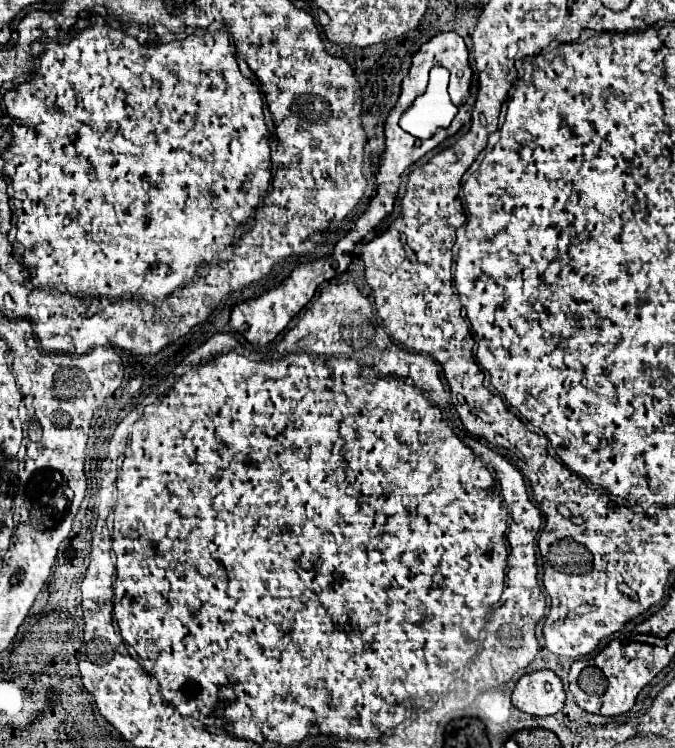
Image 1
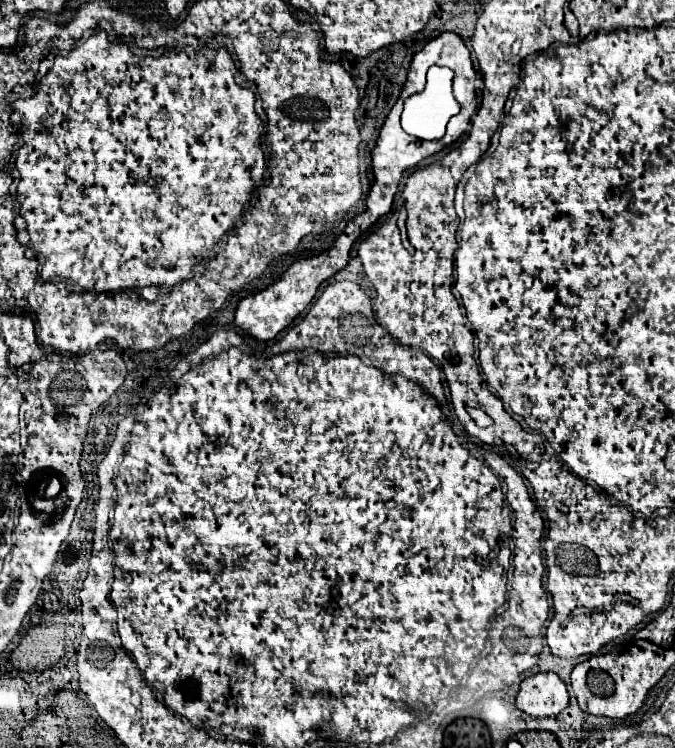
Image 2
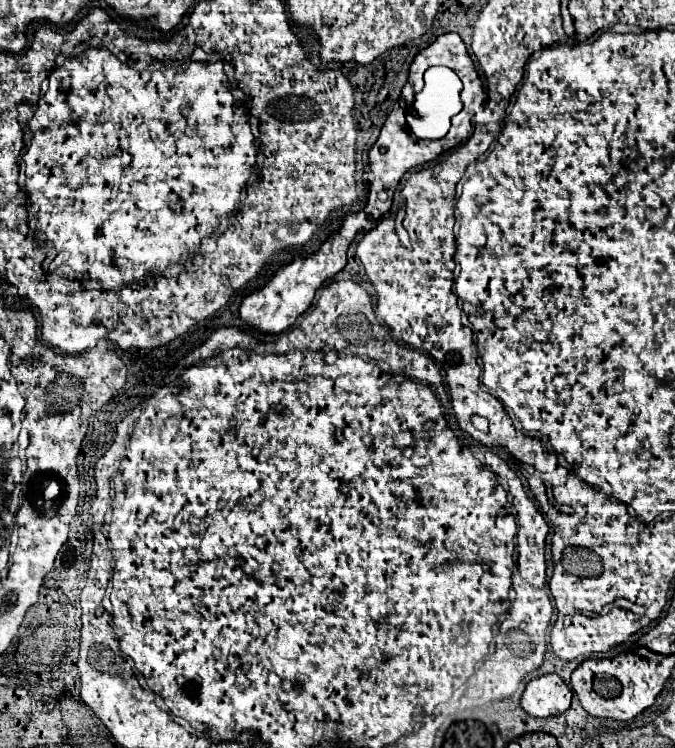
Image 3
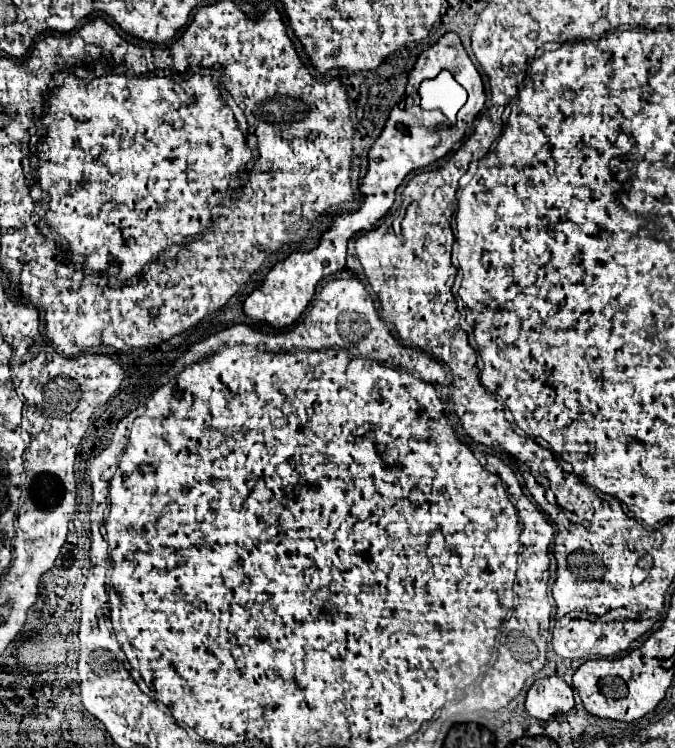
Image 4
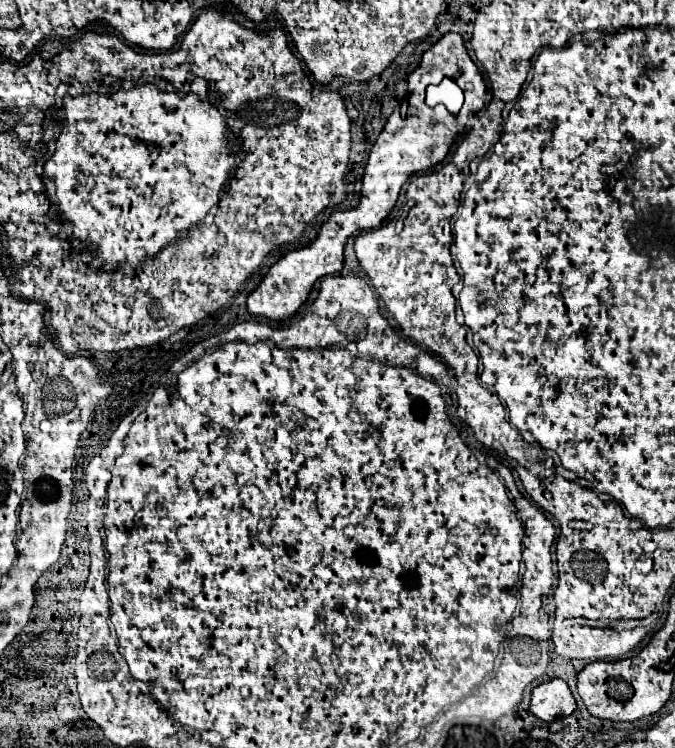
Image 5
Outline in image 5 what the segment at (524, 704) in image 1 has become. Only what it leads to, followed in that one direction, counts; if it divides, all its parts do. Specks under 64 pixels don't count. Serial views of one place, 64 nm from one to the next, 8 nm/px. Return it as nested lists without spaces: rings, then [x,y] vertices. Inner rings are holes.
[[[560,678],[542,682],[532,690],[530,712],[544,722],[552,722],[560,716],[568,716],[574,712],[574,708],[576,708],[576,700],[568,684]]]

